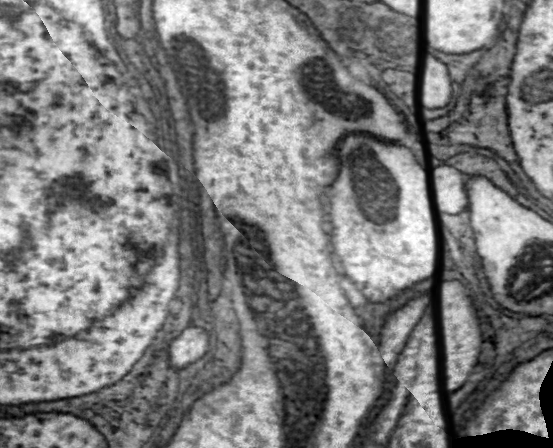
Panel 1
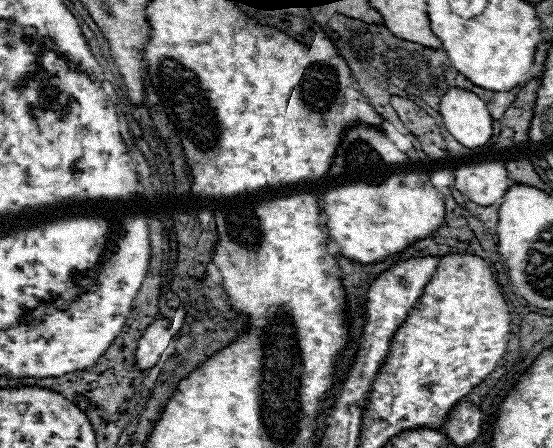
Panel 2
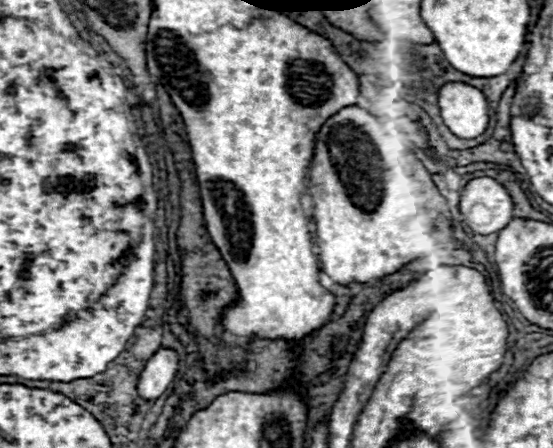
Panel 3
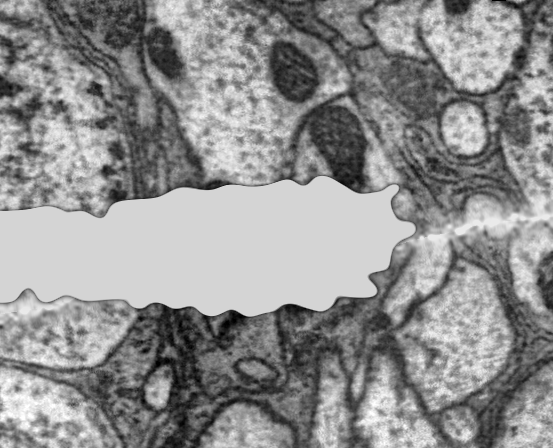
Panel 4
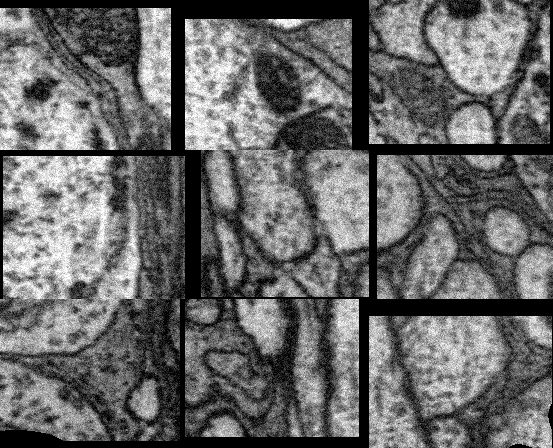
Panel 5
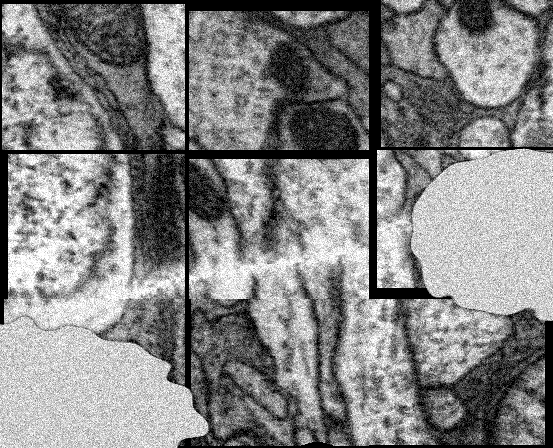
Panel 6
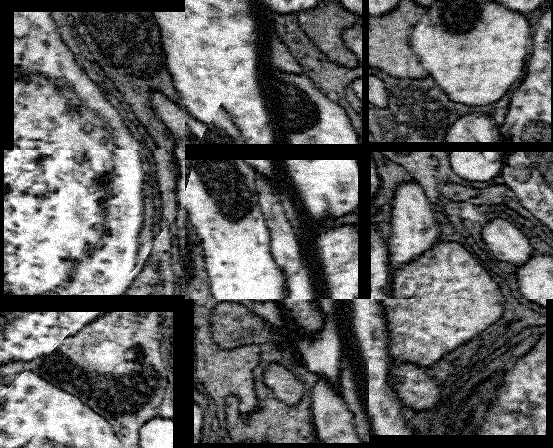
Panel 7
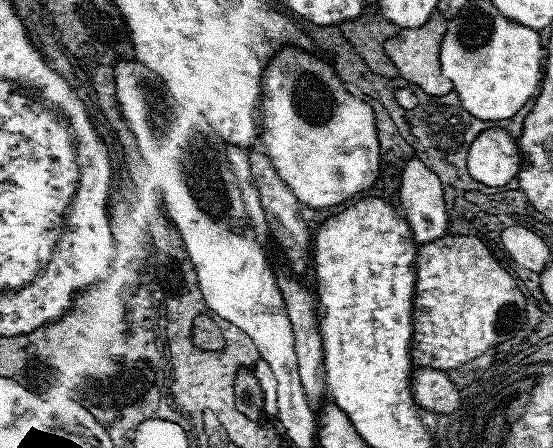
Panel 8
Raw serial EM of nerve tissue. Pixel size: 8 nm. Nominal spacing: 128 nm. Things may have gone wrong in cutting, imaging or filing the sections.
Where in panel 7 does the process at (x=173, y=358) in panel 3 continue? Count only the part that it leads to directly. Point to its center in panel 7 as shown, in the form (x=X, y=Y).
(x=162, y=441)

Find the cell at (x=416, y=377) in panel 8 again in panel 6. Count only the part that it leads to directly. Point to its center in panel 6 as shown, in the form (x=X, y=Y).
(x=445, y=411)

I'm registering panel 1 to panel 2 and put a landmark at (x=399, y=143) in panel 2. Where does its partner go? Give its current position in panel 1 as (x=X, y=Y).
(x=394, y=122)

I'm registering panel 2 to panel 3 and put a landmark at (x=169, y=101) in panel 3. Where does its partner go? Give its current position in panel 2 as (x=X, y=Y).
(x=167, y=129)

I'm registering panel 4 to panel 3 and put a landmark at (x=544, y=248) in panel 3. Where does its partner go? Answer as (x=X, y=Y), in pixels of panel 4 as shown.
(x=552, y=252)

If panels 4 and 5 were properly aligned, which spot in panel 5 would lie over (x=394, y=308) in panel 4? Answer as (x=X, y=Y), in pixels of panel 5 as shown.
(x=386, y=326)

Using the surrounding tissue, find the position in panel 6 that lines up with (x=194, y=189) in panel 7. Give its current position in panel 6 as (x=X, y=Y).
(x=175, y=198)

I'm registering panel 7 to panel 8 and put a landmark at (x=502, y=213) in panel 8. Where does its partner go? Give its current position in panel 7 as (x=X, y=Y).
(x=490, y=217)

